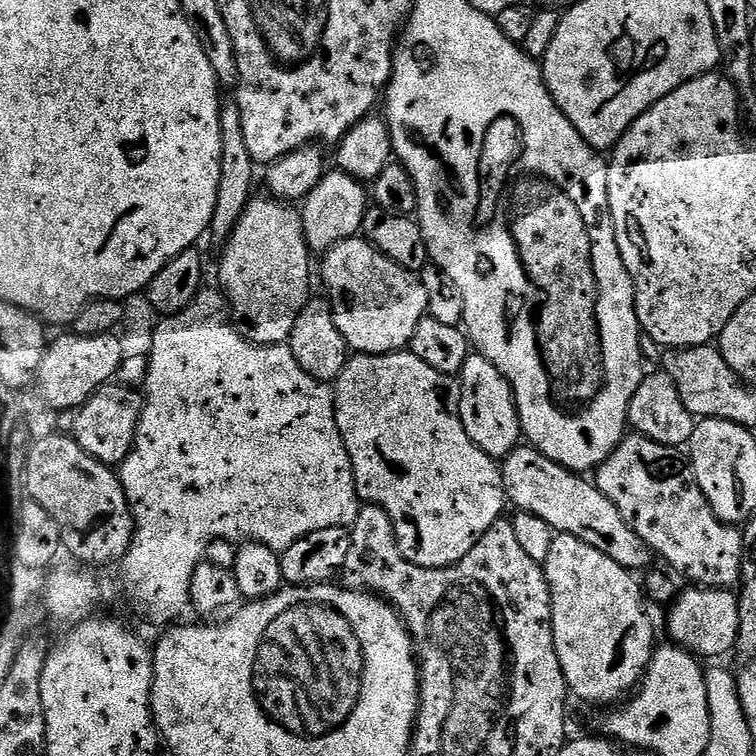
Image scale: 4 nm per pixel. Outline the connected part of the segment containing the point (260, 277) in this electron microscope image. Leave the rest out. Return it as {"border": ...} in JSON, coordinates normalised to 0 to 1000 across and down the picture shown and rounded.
{"border":[[[336,262],[328,276],[310,299],[307,312],[295,324],[296,335],[291,339],[291,372],[304,409],[304,417],[313,438],[327,450],[337,455],[380,455],[389,437],[389,426],[394,426],[394,415],[407,403],[407,369],[413,365],[413,349],[407,345],[410,329],[405,320],[402,295],[385,269],[358,262]]]}

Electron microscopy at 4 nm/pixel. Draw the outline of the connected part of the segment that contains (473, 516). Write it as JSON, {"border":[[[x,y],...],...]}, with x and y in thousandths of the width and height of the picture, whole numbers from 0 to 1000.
{"border":[[[530,463],[528,466],[512,466],[508,471],[483,471],[471,468],[456,481],[455,488],[442,504],[442,517],[444,521],[444,557],[447,569],[455,581],[458,601],[463,601],[463,611],[468,622],[468,638],[471,639],[471,652],[475,653],[481,667],[499,667],[511,680],[516,680],[516,690],[521,696],[524,708],[524,721],[526,728],[548,749],[560,751],[593,751],[597,746],[604,746],[653,696],[653,690],[668,681],[669,657],[667,653],[667,626],[663,615],[652,604],[644,603],[627,585],[622,585],[622,574],[611,563],[608,552],[608,509],[602,501],[558,479],[544,463]]]}

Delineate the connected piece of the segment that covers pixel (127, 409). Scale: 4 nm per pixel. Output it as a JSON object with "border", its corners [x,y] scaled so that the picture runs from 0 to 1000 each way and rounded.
{"border":[[[144,505],[131,513],[101,546],[98,579],[114,601],[144,616],[157,616],[180,586],[180,570],[190,541],[189,522],[179,513],[165,513],[157,505]]]}

